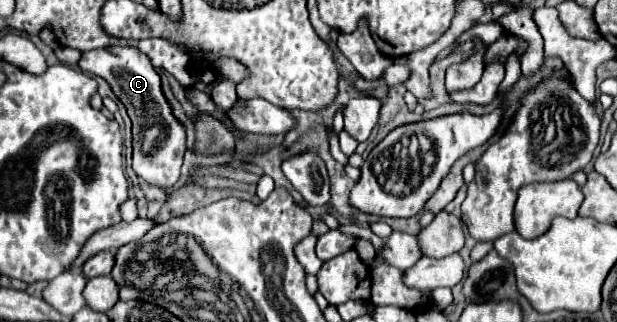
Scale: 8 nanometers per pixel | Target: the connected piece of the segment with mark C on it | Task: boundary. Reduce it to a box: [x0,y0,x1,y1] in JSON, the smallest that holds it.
[78,48,186,188]

